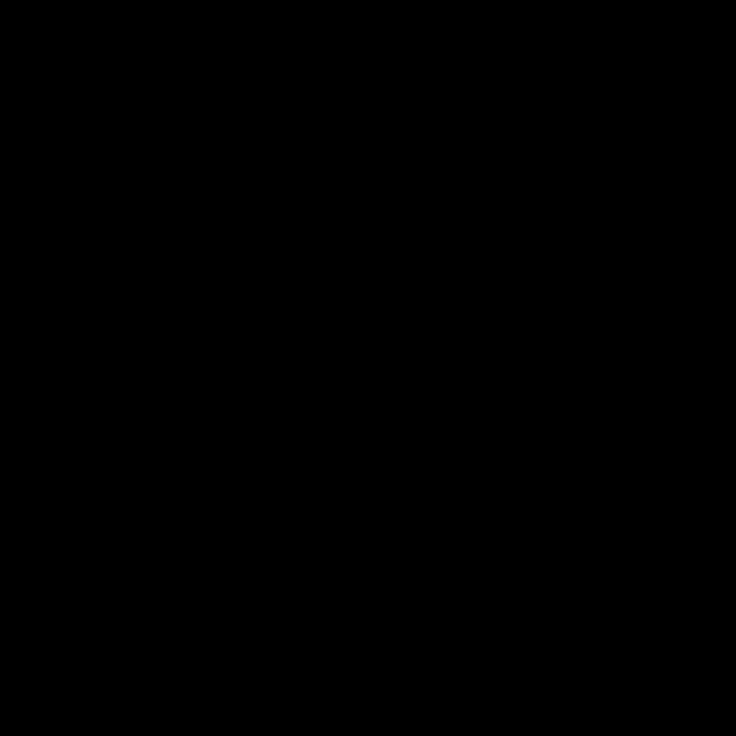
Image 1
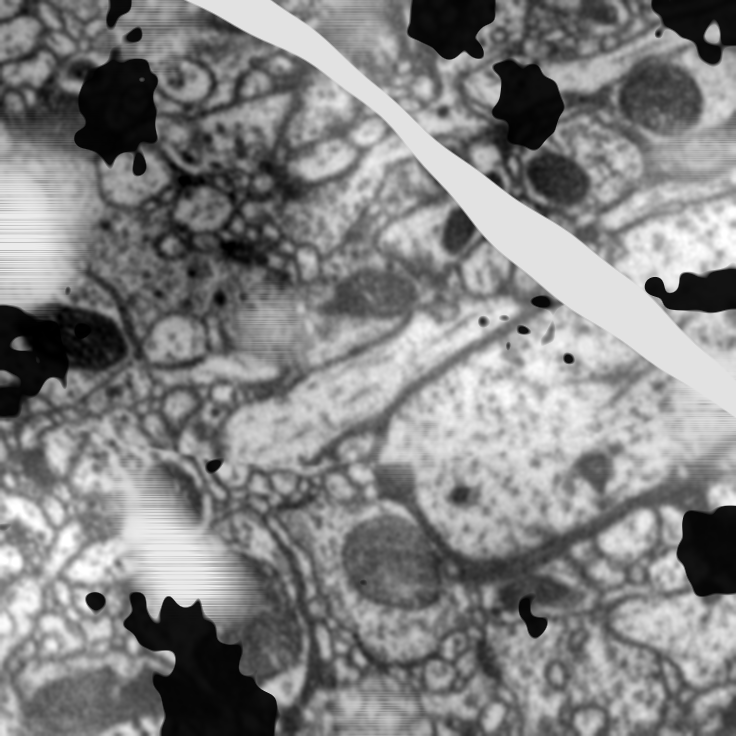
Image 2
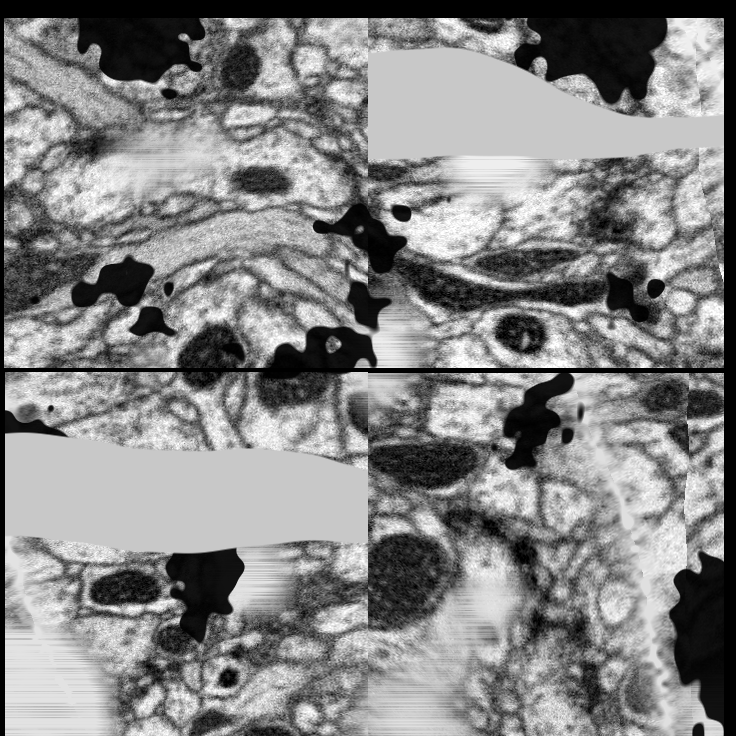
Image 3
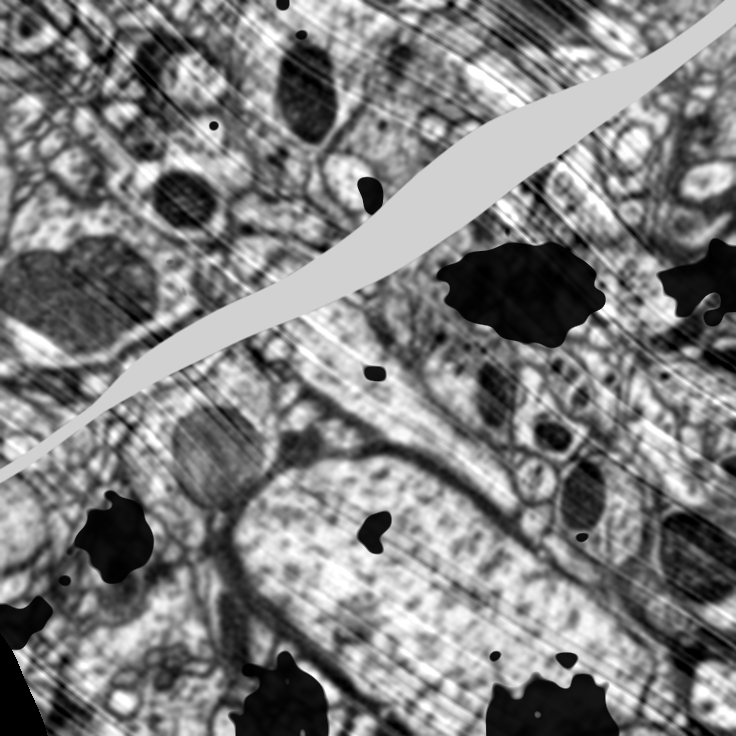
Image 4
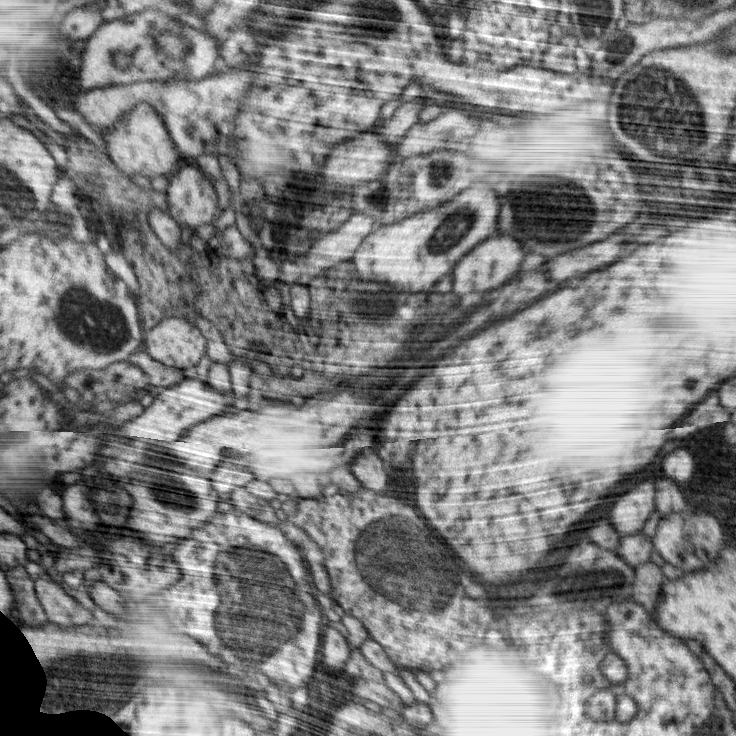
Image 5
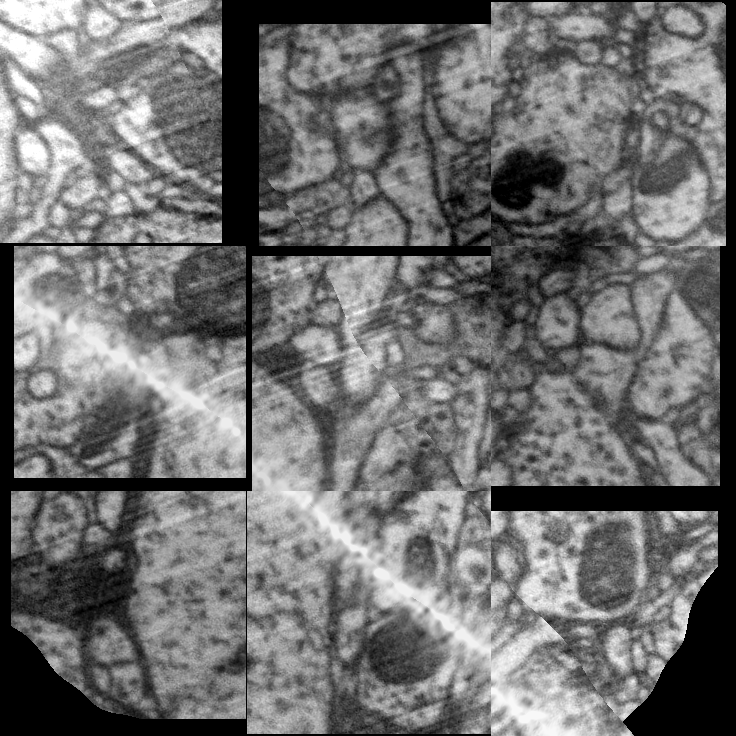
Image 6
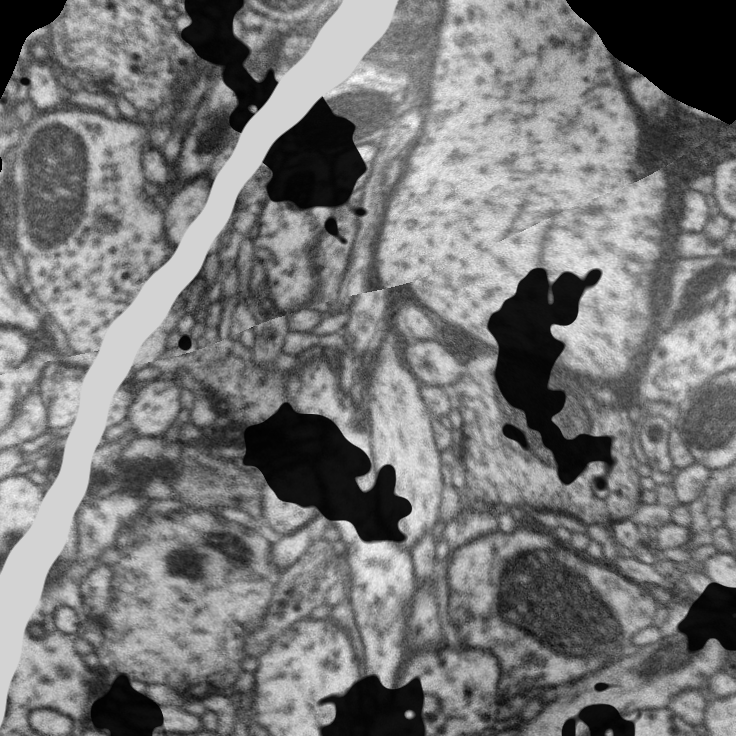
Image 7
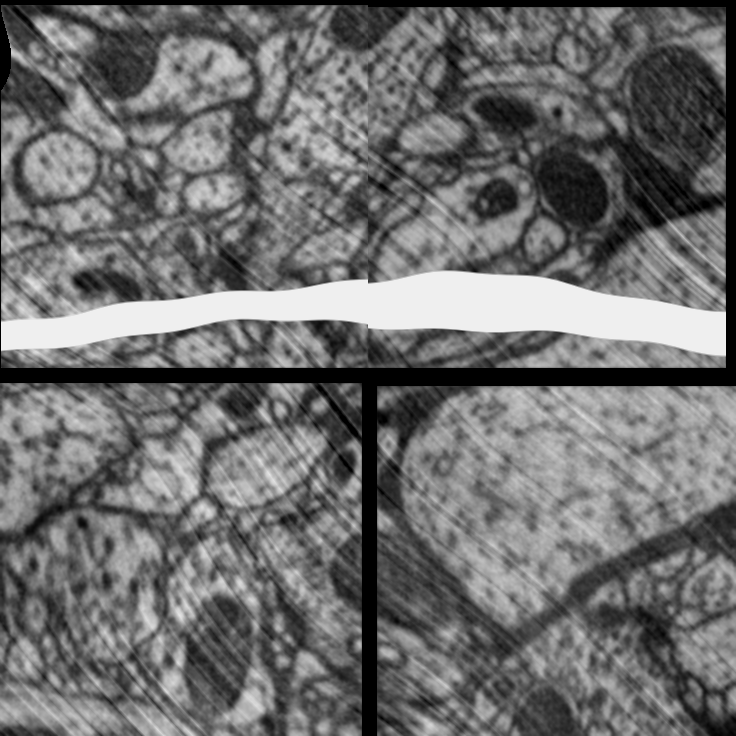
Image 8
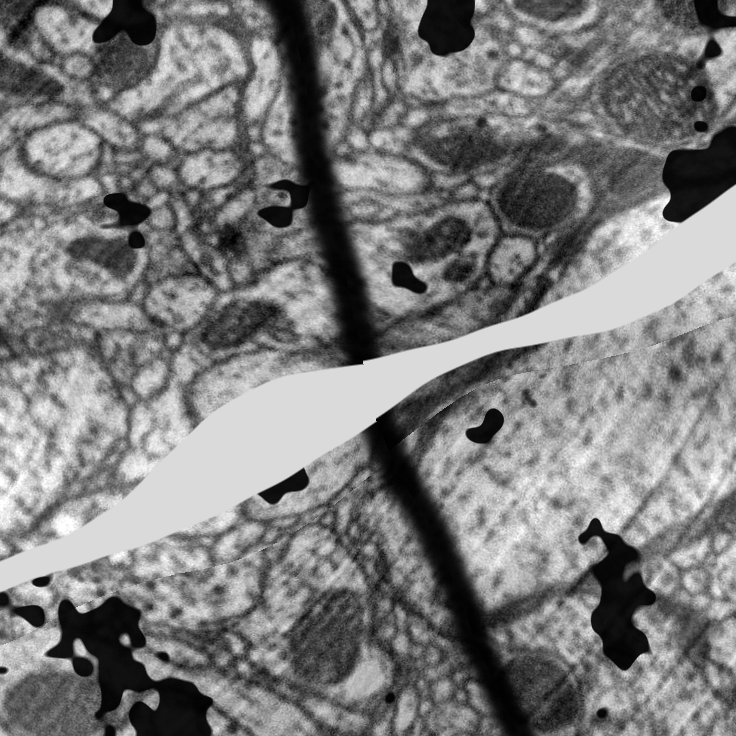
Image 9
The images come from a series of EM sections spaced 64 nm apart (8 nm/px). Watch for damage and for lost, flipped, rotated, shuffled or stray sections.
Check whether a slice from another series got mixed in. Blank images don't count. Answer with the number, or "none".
3

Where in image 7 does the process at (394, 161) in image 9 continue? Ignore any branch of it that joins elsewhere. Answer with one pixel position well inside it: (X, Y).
(190, 207)

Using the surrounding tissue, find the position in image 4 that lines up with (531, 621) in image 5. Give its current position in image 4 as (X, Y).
(197, 589)

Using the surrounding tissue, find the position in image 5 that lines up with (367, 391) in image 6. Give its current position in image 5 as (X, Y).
(335, 406)

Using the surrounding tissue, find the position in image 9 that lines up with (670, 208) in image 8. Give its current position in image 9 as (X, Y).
(650, 185)

